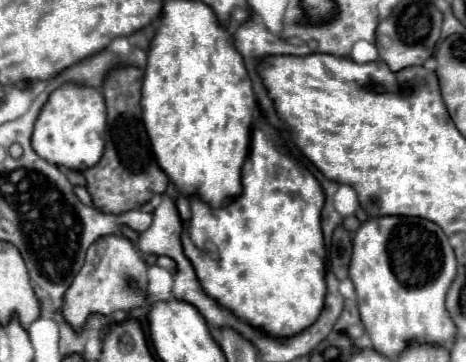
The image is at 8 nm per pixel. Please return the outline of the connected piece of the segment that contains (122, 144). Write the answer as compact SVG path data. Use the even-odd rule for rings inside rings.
M124 68L114 70L104 80L104 100L108 108L108 132L106 132L106 150L102 160L94 166L84 170L88 192L94 200L94 208L108 212L108 214L122 214L126 210L134 210L148 202L154 194L164 194L168 186L168 176L156 164L152 154L142 112L140 112L140 90L142 90L144 72L138 68Z

